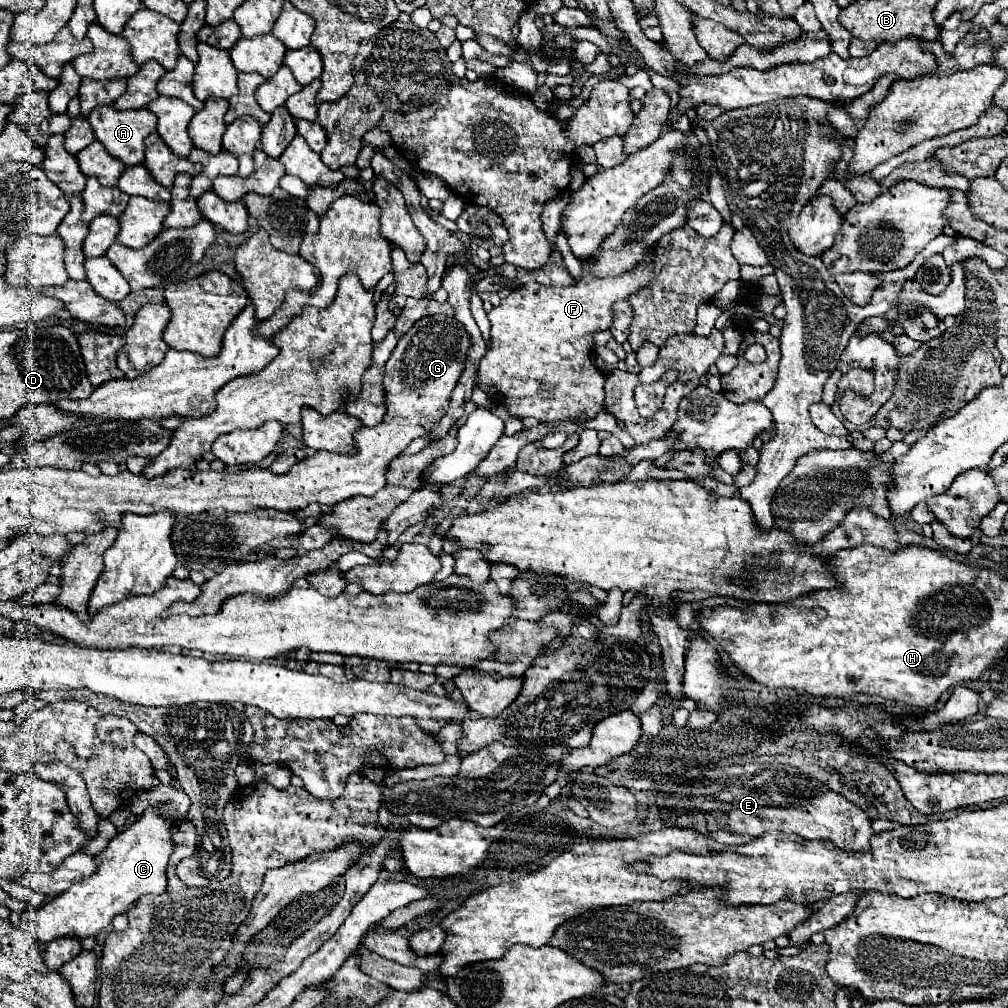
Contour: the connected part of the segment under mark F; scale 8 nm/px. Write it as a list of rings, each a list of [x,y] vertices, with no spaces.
[[[646,252],[646,260],[628,272],[626,276],[616,278],[594,278],[584,276],[576,282],[576,286],[568,288],[548,288],[540,284],[528,284],[526,288],[510,292],[500,306],[494,306],[488,312],[490,328],[490,346],[480,360],[476,386],[484,392],[494,386],[500,404],[516,418],[532,416],[540,422],[554,422],[554,420],[574,420],[574,422],[588,422],[598,412],[604,412],[604,374],[594,364],[594,332],[608,330],[612,324],[612,302],[620,298],[630,298],[642,284],[648,284],[654,274],[650,272],[650,264],[654,262],[654,254]]]

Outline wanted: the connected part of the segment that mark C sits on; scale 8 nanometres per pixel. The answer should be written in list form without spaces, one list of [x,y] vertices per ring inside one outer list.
[[[146,808],[134,824],[112,838],[108,848],[94,856],[98,864],[92,876],[84,876],[44,906],[26,908],[20,916],[18,928],[42,944],[56,938],[84,940],[106,930],[112,918],[116,914],[124,914],[140,896],[162,894],[166,890],[166,864],[170,852],[174,850],[170,840],[170,824],[172,822],[162,822],[162,816],[156,816],[156,808]]]

